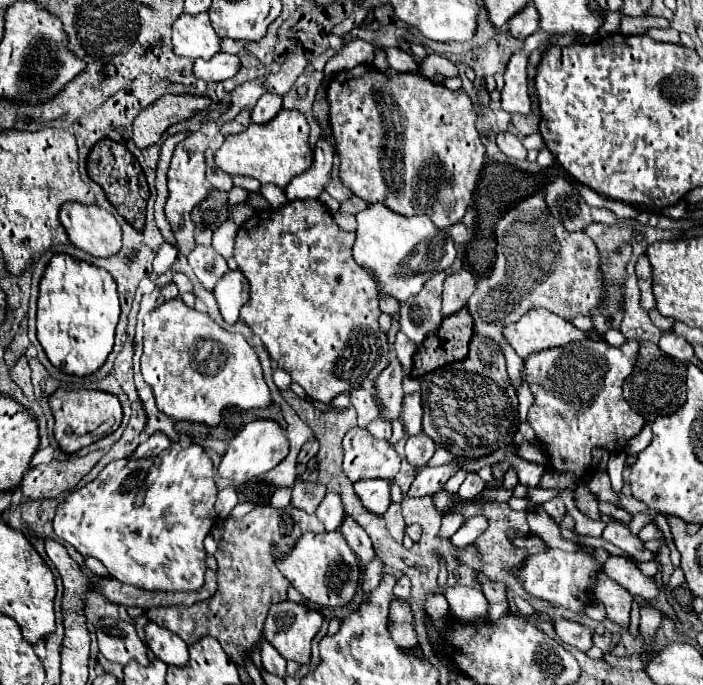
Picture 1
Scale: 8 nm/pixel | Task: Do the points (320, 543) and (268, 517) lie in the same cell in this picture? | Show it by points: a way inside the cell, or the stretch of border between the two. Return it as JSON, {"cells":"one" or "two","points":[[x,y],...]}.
{"cells":"two","points":[[290,585],[289,580],[278,569],[278,557],[289,555],[301,536],[309,532],[323,533],[324,531]]}

